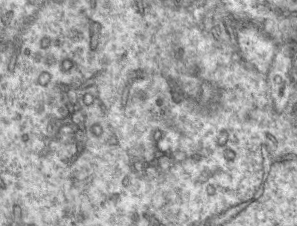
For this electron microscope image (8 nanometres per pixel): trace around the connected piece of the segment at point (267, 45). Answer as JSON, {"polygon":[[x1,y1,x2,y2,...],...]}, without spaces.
{"polygon":[[237,24,236,38,238,53,245,63,267,75,275,56,277,44,253,24]]}

